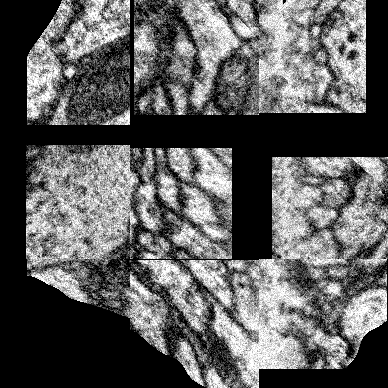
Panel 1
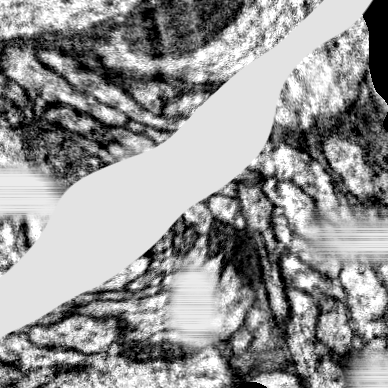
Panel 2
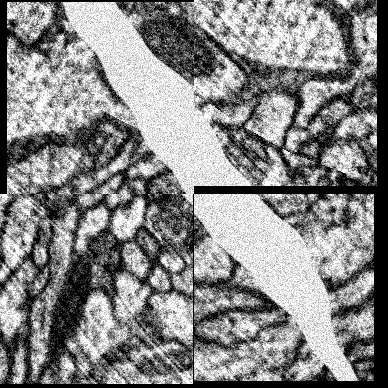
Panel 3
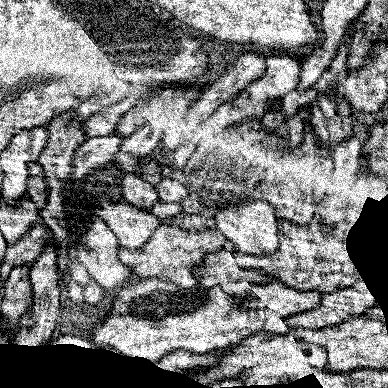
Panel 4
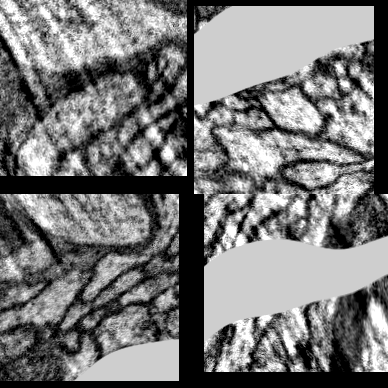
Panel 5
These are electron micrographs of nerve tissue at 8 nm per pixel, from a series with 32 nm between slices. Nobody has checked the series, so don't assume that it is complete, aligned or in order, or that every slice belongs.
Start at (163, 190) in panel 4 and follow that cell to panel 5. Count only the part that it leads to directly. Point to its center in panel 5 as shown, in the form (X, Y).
(233, 102)

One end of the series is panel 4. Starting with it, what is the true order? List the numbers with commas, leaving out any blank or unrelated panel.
4, 2, 1, 3, 5

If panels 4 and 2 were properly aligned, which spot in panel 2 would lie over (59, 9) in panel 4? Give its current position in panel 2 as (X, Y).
(239, 15)

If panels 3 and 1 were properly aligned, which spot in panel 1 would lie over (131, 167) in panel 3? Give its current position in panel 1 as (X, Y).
(191, 105)

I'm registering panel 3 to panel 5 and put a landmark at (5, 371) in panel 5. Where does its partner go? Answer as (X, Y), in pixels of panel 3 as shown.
(161, 208)

